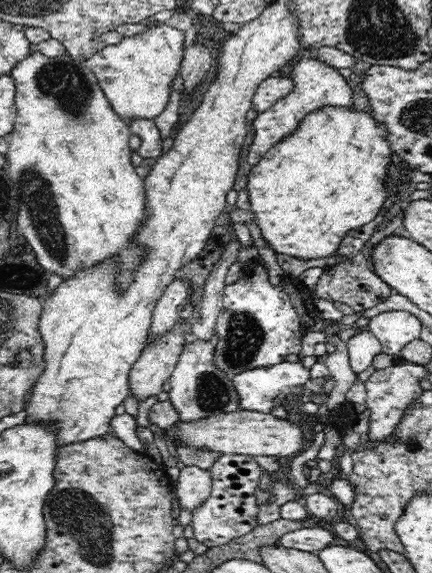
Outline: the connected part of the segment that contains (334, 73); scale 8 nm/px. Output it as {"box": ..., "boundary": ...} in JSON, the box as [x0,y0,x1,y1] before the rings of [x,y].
{"box":[247,58,353,167],"boundary":[[[315,58],[297,59],[290,71],[290,79],[294,82],[291,92],[283,95],[271,108],[258,113],[251,122],[255,130],[252,144],[249,146],[247,162],[254,167],[265,153],[282,138],[294,133],[302,118],[306,114],[316,111],[321,107],[331,105],[353,108],[353,92],[348,81],[339,73],[338,69],[327,65],[325,61]]]}

